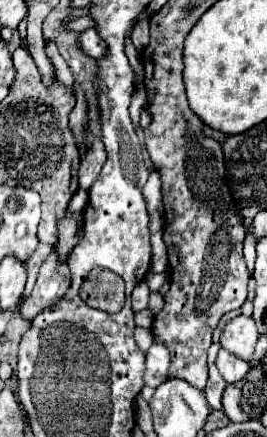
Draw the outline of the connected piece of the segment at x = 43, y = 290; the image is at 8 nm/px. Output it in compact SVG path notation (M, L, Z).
M51 251L39 269L39 277L33 293L23 301L19 309L21 317L31 321L35 315L43 311L43 307L47 307L47 303L55 303L59 297L63 297L67 287L69 287L67 265L65 261L59 259L55 251Z

